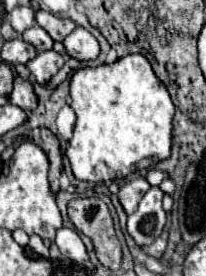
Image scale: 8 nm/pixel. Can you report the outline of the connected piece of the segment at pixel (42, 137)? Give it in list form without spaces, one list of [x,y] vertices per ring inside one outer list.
[[[34,128],[30,132],[28,140],[38,144],[46,152],[46,156],[50,160],[50,184],[52,184],[52,192],[58,192],[58,176],[60,176],[60,166],[62,166],[58,138],[48,128]]]

